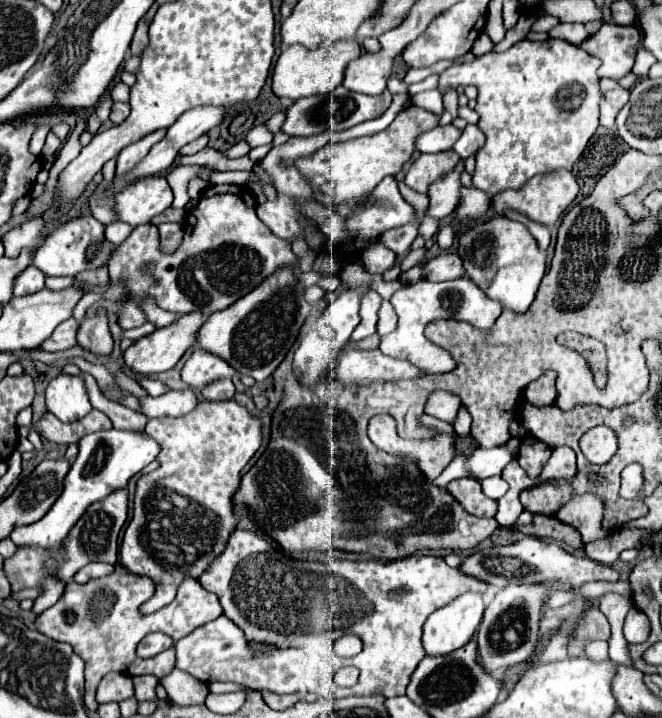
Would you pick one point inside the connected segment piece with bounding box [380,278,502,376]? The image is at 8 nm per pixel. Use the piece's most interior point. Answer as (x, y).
(416, 305)

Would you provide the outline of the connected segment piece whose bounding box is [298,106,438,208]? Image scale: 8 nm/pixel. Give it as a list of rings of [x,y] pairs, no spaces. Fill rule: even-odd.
[[[410,106],[402,110],[396,120],[382,132],[372,136],[352,138],[340,144],[326,144],[322,150],[310,154],[310,158],[298,158],[298,170],[310,178],[310,186],[314,190],[314,200],[336,208],[350,200],[362,200],[382,182],[384,176],[396,176],[406,162],[412,160],[416,152],[416,136],[432,130],[438,124],[438,118],[418,106]]]

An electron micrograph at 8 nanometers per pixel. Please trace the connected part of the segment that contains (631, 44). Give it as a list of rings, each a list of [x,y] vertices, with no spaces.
[[[604,24],[596,34],[584,40],[580,48],[602,60],[598,68],[600,78],[620,80],[634,66],[638,42],[642,42],[642,30],[638,30],[638,26]]]

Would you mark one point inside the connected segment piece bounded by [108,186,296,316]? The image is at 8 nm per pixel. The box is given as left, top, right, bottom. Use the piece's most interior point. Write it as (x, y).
(226, 251)

